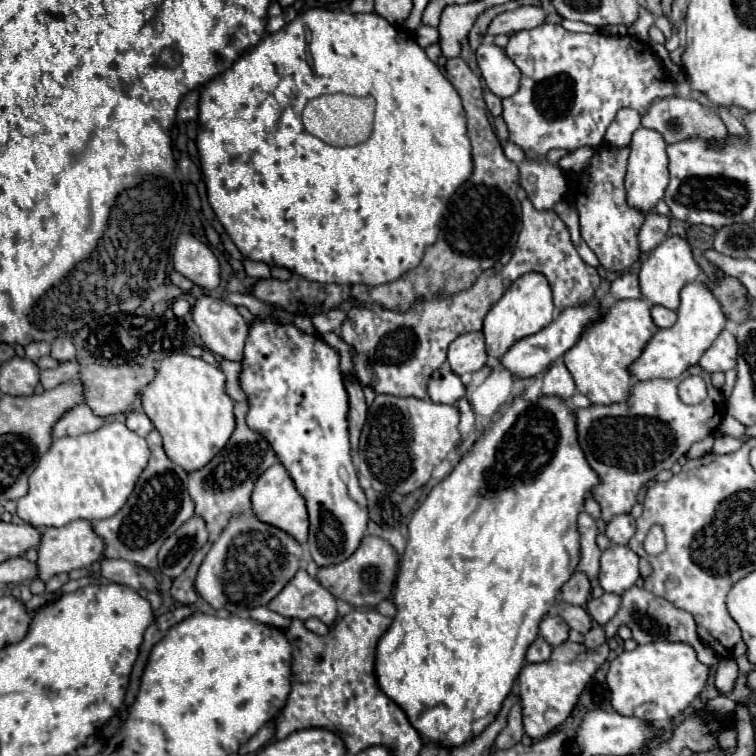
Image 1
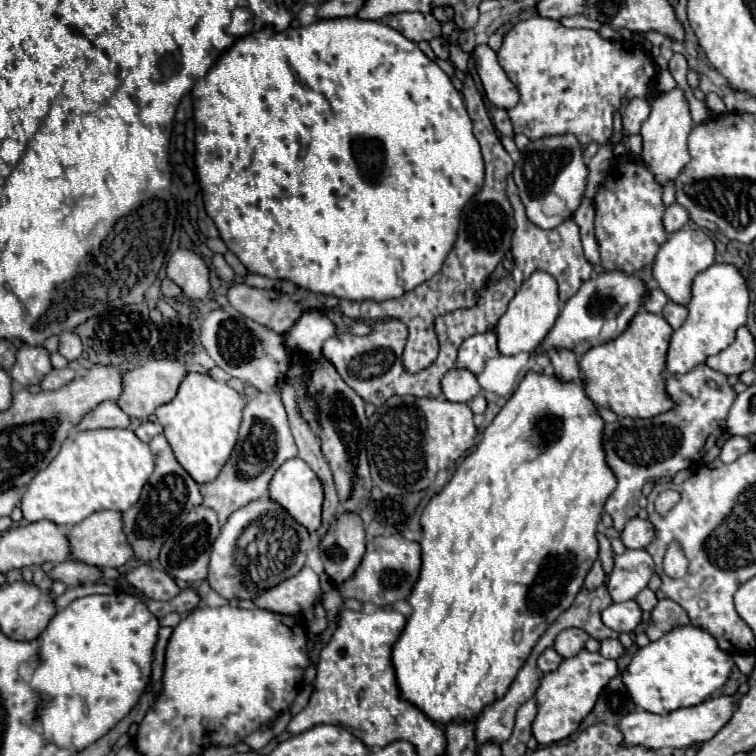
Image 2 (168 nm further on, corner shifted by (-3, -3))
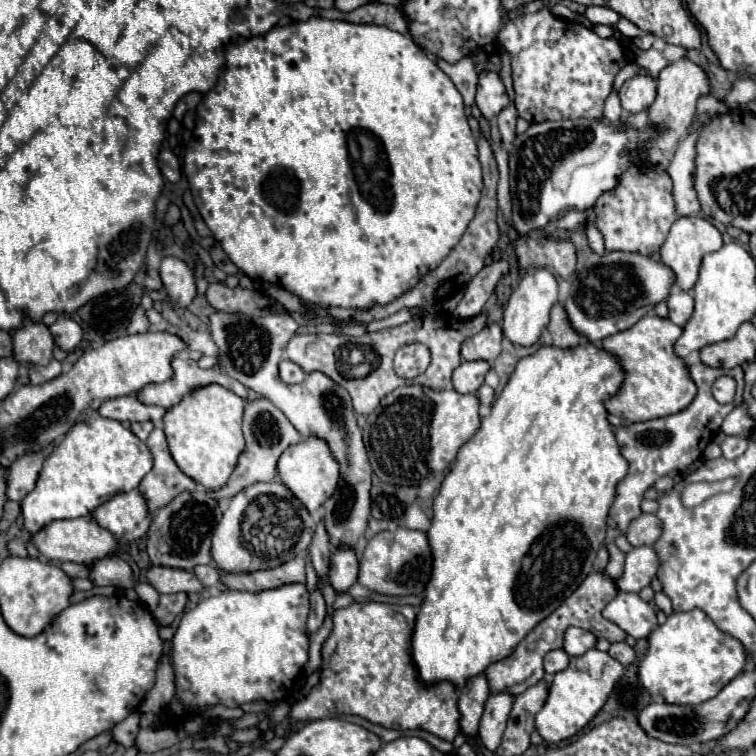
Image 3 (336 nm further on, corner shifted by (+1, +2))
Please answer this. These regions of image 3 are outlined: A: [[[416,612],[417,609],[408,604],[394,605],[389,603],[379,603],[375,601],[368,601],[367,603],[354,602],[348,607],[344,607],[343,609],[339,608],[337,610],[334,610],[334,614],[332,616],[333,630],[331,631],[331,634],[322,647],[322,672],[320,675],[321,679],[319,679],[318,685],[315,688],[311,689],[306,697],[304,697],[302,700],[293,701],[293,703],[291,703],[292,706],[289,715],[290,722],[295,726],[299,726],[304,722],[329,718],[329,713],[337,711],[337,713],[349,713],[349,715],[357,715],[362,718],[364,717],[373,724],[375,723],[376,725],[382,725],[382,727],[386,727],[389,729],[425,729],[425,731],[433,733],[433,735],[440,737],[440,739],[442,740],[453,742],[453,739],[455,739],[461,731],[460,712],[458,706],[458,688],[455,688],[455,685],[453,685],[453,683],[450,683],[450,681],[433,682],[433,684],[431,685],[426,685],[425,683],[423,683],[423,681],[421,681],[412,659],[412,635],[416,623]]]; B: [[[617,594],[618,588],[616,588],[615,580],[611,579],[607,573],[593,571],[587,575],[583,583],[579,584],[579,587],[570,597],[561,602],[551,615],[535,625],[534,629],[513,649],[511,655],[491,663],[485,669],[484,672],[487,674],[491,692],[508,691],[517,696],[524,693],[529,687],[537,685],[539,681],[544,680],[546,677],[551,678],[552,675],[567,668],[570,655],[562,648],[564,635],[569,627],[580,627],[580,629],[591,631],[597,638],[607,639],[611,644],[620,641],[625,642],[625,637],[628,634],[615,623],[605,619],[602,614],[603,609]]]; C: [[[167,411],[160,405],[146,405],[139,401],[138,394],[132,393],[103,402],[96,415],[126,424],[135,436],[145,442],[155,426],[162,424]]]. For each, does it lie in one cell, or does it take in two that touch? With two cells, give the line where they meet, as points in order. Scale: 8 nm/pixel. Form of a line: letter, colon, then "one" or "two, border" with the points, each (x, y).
A: one
B: two, border (561, 648), (551, 650), (543, 658), (543, 667), (547, 676)
C: two, border (156, 424), (149, 419), (133, 421), (127, 425)

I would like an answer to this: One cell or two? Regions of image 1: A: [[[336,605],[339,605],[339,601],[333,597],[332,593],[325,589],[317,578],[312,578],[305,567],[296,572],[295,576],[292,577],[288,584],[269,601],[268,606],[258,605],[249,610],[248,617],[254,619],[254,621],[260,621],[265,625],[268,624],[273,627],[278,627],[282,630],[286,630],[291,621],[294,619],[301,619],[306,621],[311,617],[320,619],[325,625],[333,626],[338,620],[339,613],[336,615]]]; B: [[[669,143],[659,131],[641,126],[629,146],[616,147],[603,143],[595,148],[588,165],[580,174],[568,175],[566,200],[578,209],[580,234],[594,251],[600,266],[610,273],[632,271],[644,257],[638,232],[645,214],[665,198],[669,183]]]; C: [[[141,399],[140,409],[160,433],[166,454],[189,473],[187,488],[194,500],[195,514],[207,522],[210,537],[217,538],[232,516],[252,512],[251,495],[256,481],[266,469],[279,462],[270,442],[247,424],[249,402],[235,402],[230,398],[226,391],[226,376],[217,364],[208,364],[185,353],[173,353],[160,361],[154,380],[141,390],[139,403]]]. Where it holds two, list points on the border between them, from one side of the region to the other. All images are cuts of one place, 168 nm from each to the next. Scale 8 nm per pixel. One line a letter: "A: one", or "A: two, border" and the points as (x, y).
A: two, border (268, 606), (270, 610), (291, 620)
B: two, border (629, 146), (630, 152), (624, 178), (626, 199), (632, 206), (645, 213)
C: two, border (235, 402), (232, 410), (234, 428), (225, 445), (206, 464), (189, 474)

